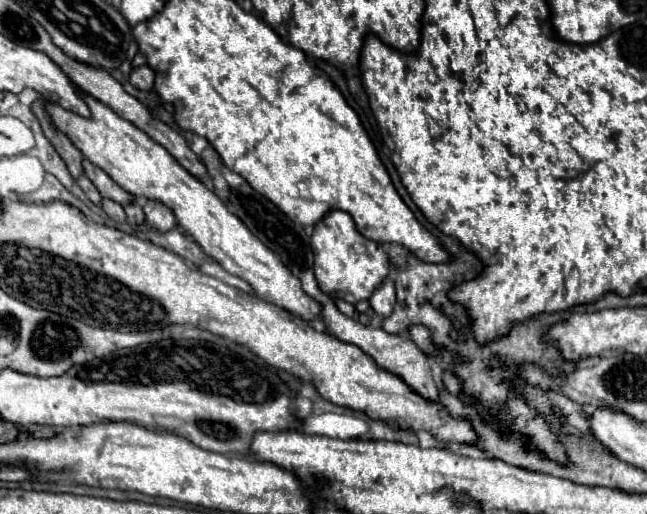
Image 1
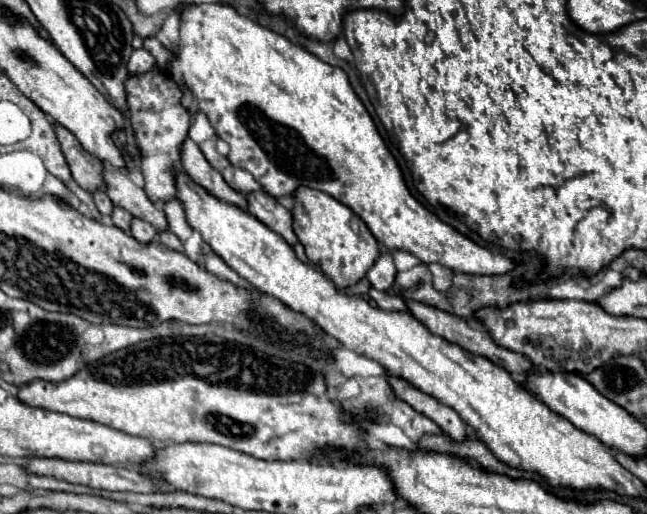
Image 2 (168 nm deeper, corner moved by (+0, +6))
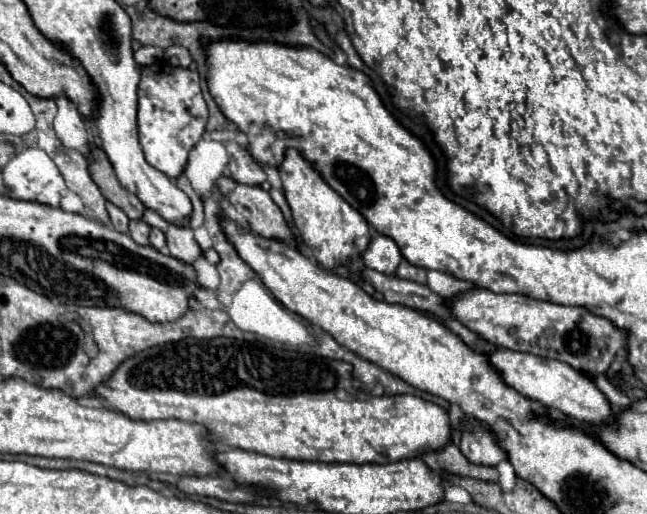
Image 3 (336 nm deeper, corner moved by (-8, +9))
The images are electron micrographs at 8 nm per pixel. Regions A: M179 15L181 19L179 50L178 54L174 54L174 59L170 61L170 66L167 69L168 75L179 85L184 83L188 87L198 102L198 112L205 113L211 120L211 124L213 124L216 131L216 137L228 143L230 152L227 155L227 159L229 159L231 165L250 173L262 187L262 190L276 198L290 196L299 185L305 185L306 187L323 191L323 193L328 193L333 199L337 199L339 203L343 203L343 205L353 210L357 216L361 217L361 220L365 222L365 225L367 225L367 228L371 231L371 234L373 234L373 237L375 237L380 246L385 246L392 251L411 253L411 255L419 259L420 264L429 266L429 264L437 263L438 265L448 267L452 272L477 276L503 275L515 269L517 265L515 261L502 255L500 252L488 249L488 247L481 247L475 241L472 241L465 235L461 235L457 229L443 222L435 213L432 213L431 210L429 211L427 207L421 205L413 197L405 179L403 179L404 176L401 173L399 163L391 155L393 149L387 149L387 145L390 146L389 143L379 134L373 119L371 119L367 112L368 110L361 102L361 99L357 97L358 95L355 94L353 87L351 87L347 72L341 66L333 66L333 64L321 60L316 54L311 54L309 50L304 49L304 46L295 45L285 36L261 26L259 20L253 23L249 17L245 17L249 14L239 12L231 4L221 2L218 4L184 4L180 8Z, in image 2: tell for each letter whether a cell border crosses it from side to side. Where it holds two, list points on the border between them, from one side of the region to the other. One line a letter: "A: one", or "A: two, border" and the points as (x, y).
A: one

